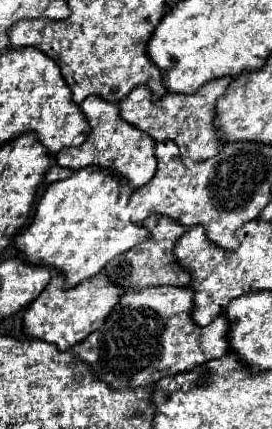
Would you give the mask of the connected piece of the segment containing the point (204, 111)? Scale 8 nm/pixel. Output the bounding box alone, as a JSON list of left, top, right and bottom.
[119,76,233,160]

